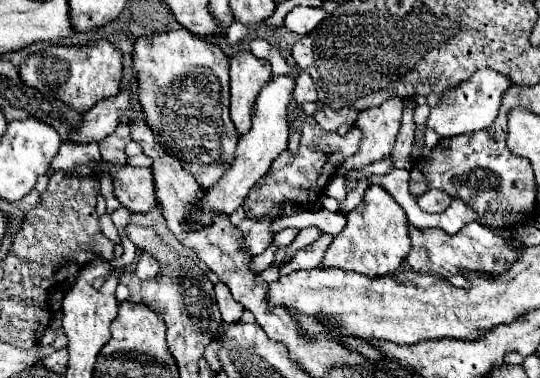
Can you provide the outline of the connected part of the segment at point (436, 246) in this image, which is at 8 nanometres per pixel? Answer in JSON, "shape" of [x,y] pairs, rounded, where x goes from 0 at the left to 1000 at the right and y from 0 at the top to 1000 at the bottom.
{"shape":[[[869,587],[854,614],[831,624],[817,603],[787,603],[776,608],[757,598],[761,614],[761,667],[754,672],[754,693],[772,720],[806,720],[831,741],[839,757],[869,762],[869,741],[857,720],[887,720],[898,730],[917,730],[935,720],[950,688],[957,688],[957,661],[931,635],[928,619],[909,608],[906,598]]]}

